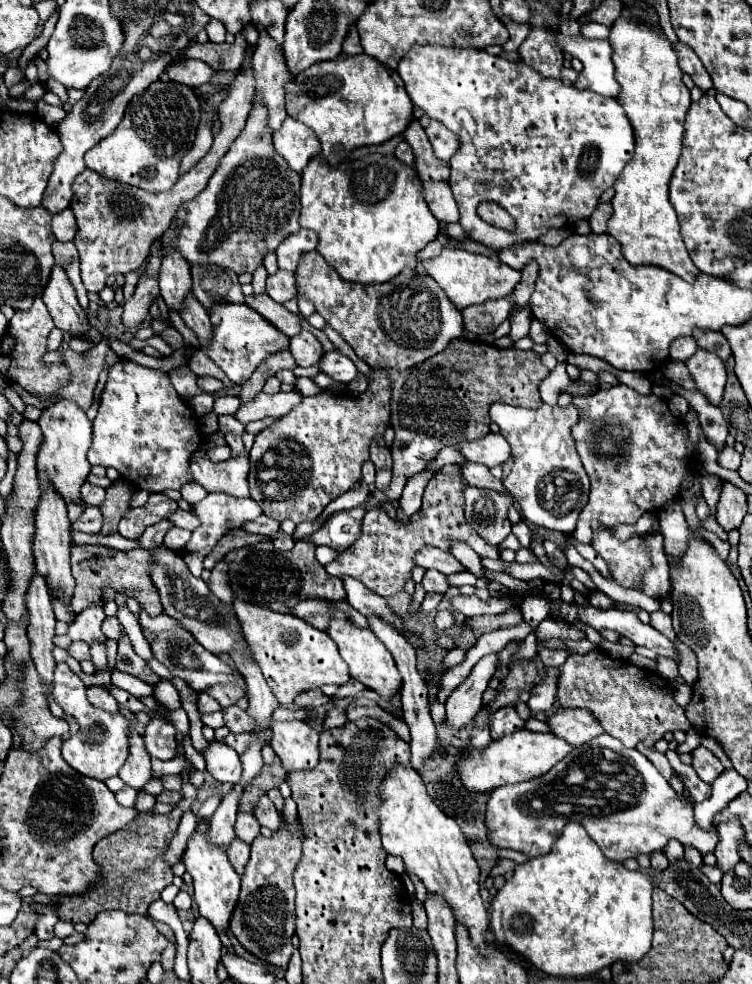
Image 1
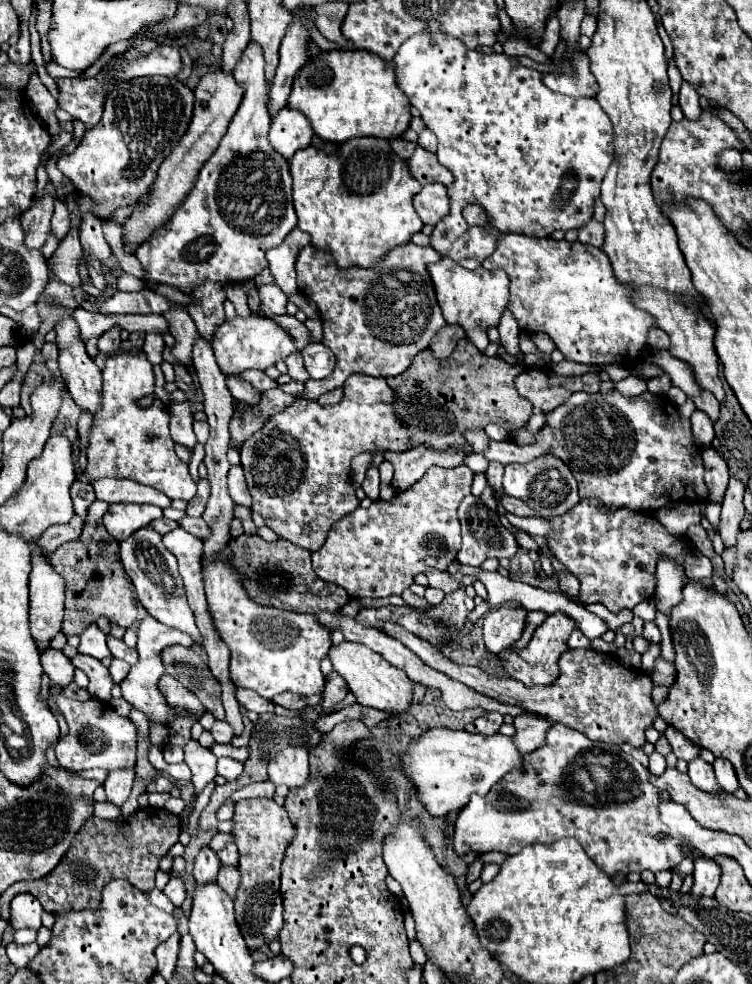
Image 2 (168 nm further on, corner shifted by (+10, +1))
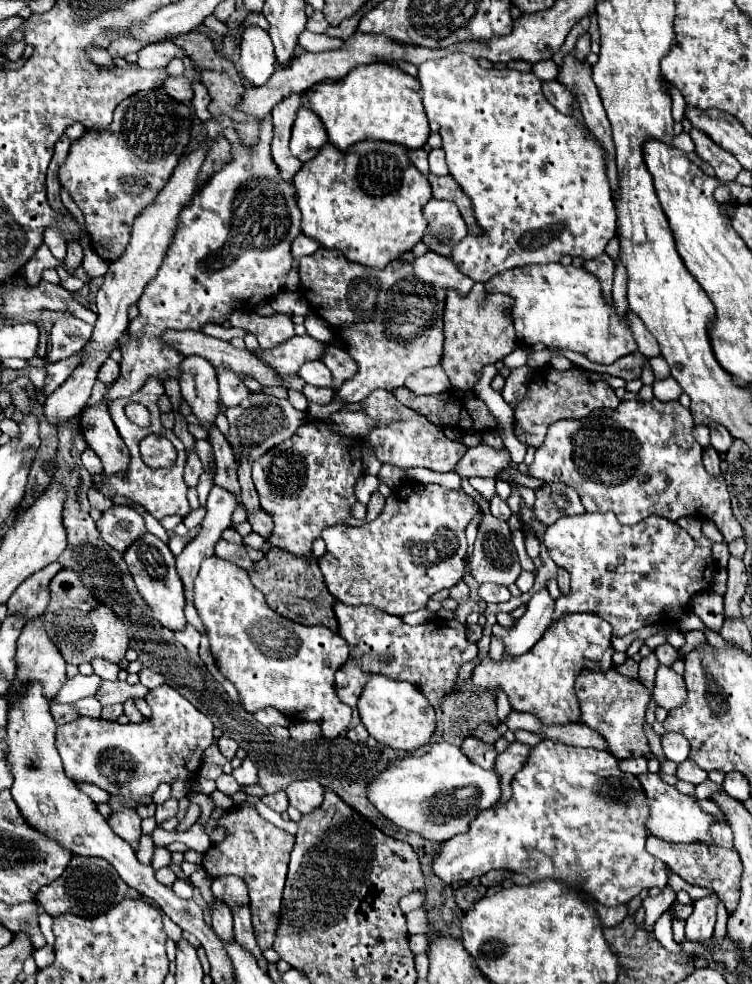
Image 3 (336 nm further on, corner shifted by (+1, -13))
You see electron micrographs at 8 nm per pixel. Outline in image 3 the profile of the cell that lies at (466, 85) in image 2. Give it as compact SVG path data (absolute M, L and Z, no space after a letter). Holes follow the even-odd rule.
M451 52L439 60L427 60L423 64L417 66L419 74L417 80L421 84L421 96L423 96L423 108L429 120L437 122L439 134L443 138L443 150L445 150L446 162L449 168L449 174L453 176L453 180L463 188L463 192L471 198L473 204L473 214L475 214L475 222L481 228L481 234L467 234L455 248L453 254L449 256L453 260L453 264L465 274L469 276L473 282L489 282L491 276L509 270L509 268L517 268L517 266L525 266L525 264L547 264L547 262L559 262L563 254L569 256L583 256L587 258L595 258L599 254L605 252L607 242L615 236L615 204L613 204L613 196L611 196L611 186L607 180L607 170L605 170L605 150L603 146L589 134L589 130L585 128L585 124L581 122L573 122L573 116L561 114L555 106L551 106L547 102L547 98L541 92L541 80L533 74L533 72L517 72L511 68L505 70L497 70L497 68L481 68L477 64L475 58L469 58L467 54L461 52Z

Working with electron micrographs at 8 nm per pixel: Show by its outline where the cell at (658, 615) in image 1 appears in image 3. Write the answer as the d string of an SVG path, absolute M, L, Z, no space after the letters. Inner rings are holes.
M661 644L661 646L657 646L657 648L655 648L655 654L657 654L659 662L665 664L665 666L671 666L675 660L681 658L671 644Z

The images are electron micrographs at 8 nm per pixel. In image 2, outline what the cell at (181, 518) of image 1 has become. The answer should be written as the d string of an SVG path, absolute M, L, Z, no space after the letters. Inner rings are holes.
M184 516L184 518L180 520L180 528L188 530L190 534L198 536L200 540L210 538L210 528L208 528L208 524L206 524L202 518L190 518L190 516Z

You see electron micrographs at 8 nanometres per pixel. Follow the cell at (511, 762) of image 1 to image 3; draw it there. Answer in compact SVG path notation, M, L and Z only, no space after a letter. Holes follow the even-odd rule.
M437 742L423 756L395 760L369 784L367 796L377 810L397 826L417 832L431 842L445 842L465 832L481 810L499 802L501 778L495 770L485 770L469 762L459 746Z

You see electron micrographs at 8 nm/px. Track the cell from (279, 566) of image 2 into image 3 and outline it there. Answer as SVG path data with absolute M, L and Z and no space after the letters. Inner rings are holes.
M271 548L259 562L255 562L255 568L249 570L249 578L255 588L259 588L271 606L279 616L289 618L293 622L305 624L305 626L327 626L329 630L337 632L337 618L333 612L335 598L329 594L319 566L313 562L305 562L301 558L295 558L293 554L287 554L281 548Z

